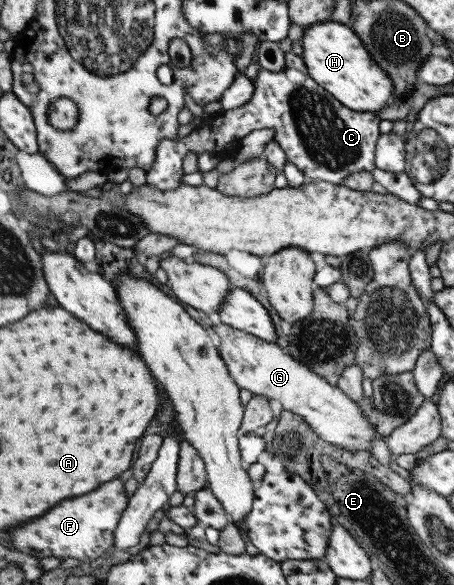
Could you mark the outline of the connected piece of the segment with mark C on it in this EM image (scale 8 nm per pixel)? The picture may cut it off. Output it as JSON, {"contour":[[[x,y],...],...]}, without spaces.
{"contour":[[[284,53],[285,64],[282,67],[282,71],[266,71],[266,69],[260,69],[257,72],[257,75],[250,79],[254,82],[254,93],[252,93],[252,97],[250,97],[250,101],[248,103],[243,103],[241,106],[235,107],[234,109],[229,109],[228,111],[223,111],[220,113],[218,117],[212,119],[210,123],[203,123],[192,130],[189,134],[182,138],[176,139],[176,141],[172,141],[172,139],[161,139],[156,145],[156,151],[154,151],[154,163],[152,163],[152,167],[145,172],[146,183],[150,185],[150,187],[154,187],[154,189],[158,189],[158,191],[174,191],[174,189],[178,189],[180,185],[182,185],[182,159],[184,159],[184,155],[186,153],[194,153],[194,155],[200,155],[200,153],[208,153],[209,155],[214,155],[214,157],[220,159],[222,156],[226,158],[234,158],[233,154],[236,154],[238,150],[238,146],[240,143],[240,139],[244,139],[248,133],[252,131],[258,131],[260,129],[272,129],[272,141],[276,141],[278,143],[278,147],[282,149],[285,153],[285,158],[287,161],[290,161],[292,165],[296,166],[298,171],[302,172],[302,175],[308,181],[314,182],[328,182],[334,185],[340,185],[342,183],[342,179],[348,177],[350,173],[354,173],[354,171],[372,171],[375,168],[373,162],[373,153],[375,148],[376,140],[378,136],[381,134],[380,129],[378,129],[379,117],[371,112],[356,112],[351,111],[350,108],[344,107],[338,100],[334,99],[330,93],[328,93],[325,89],[322,89],[310,76],[308,76],[308,70],[306,70],[306,66],[304,66],[303,60],[298,55],[294,55],[294,53]]]}

